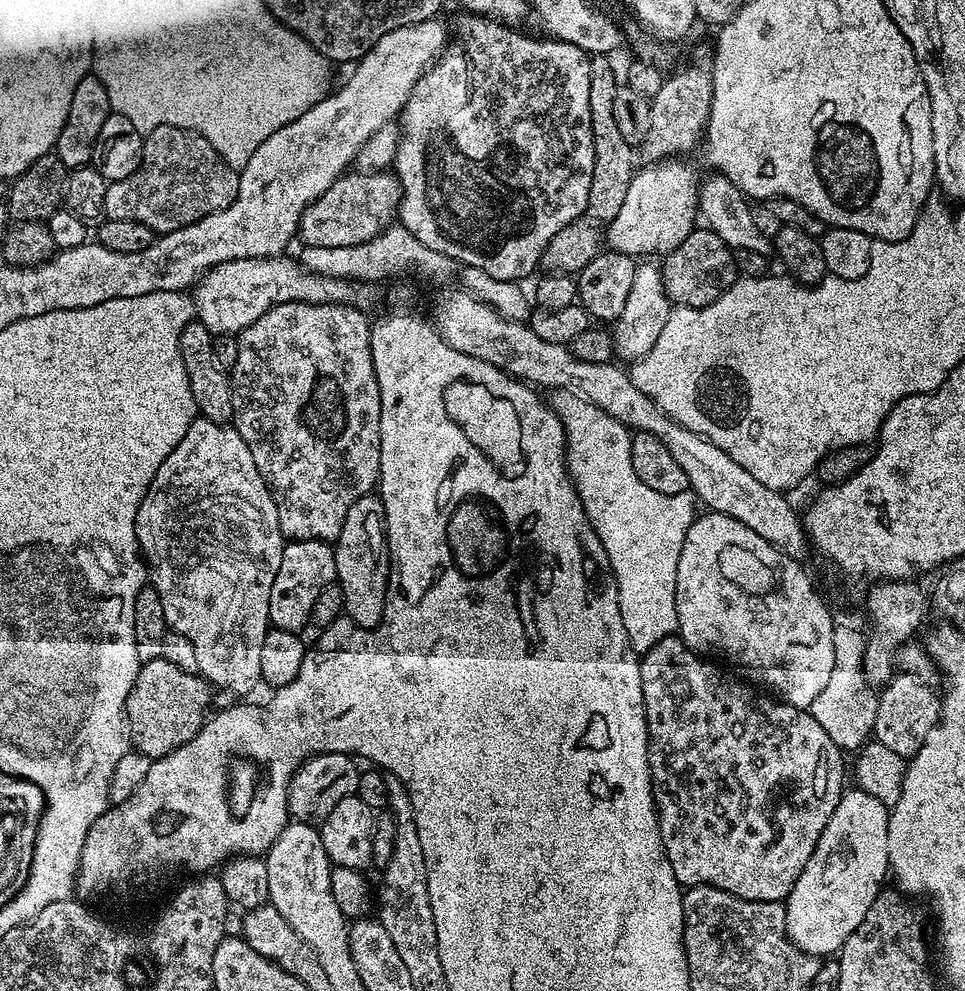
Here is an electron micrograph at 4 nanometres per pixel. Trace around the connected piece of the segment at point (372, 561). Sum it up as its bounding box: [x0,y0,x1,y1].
[334,495,388,628]

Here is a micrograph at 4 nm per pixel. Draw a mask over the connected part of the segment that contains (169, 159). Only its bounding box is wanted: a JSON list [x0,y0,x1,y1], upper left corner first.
[106,128,240,234]

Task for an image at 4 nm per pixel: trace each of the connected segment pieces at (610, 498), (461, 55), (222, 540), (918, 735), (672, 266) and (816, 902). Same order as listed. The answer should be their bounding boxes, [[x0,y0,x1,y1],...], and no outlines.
[[550,390,698,654],[394,14,594,282],[136,418,286,694],[872,671,940,757],[660,226,738,308],[784,786,890,958]]

